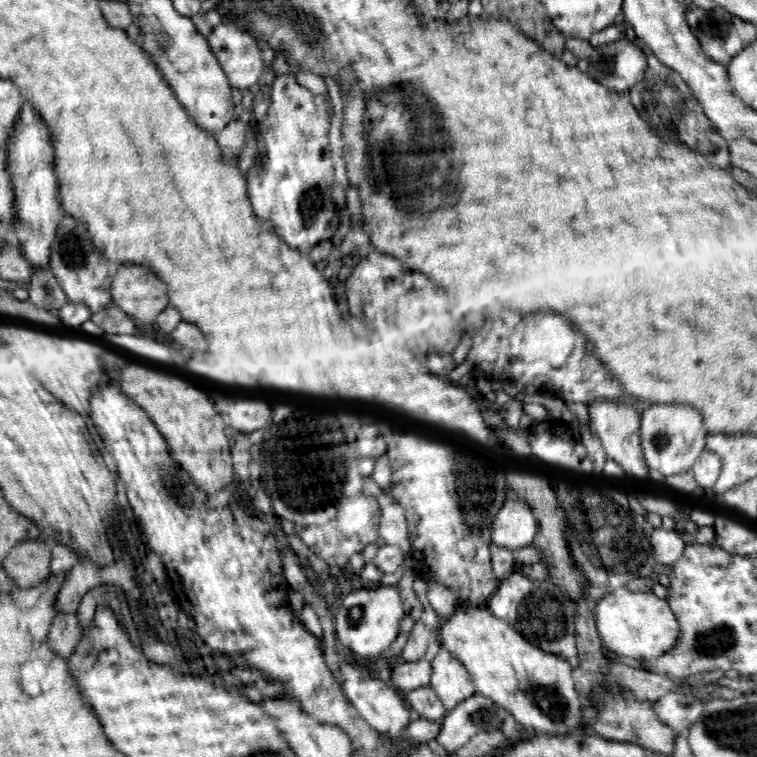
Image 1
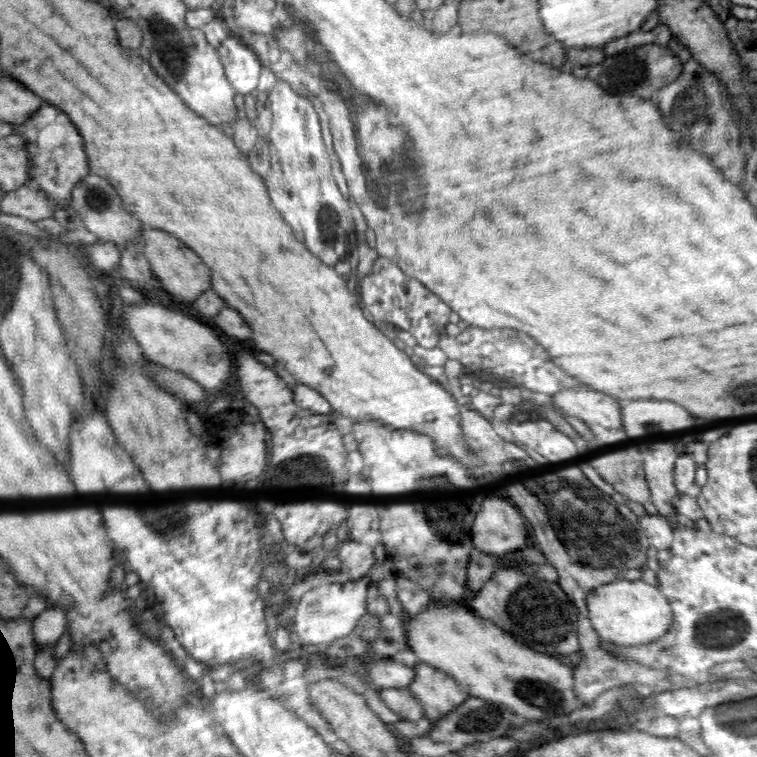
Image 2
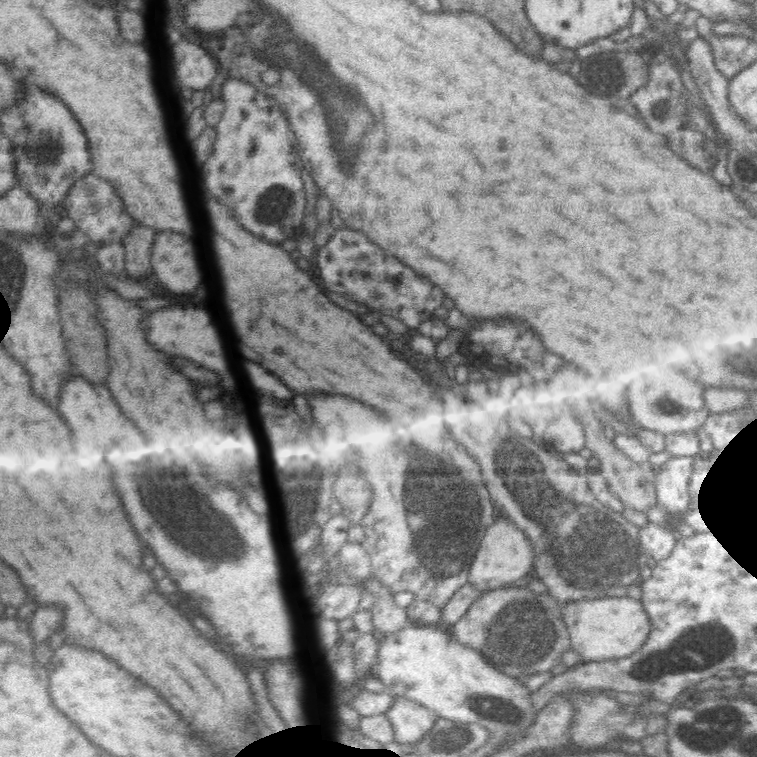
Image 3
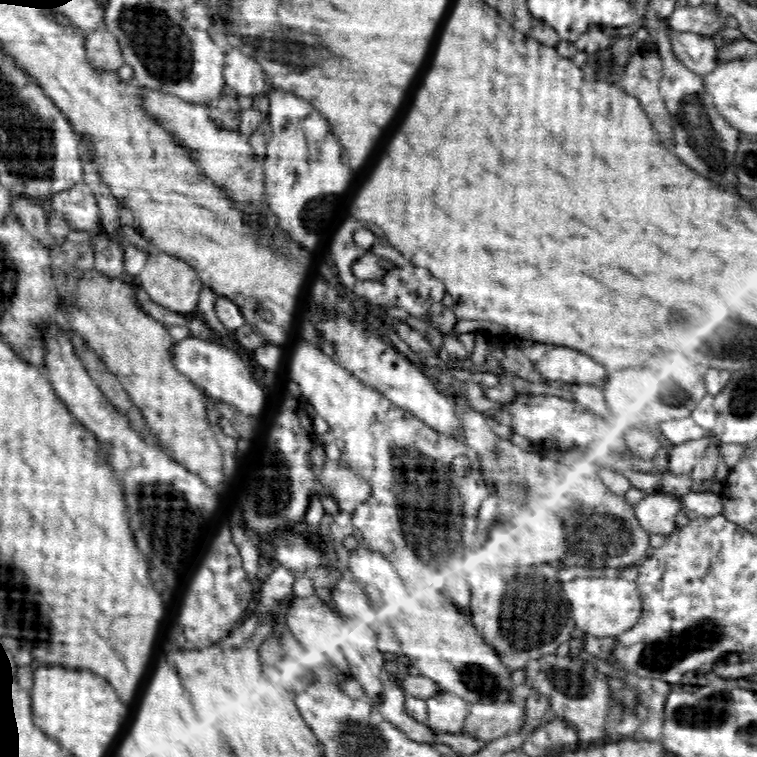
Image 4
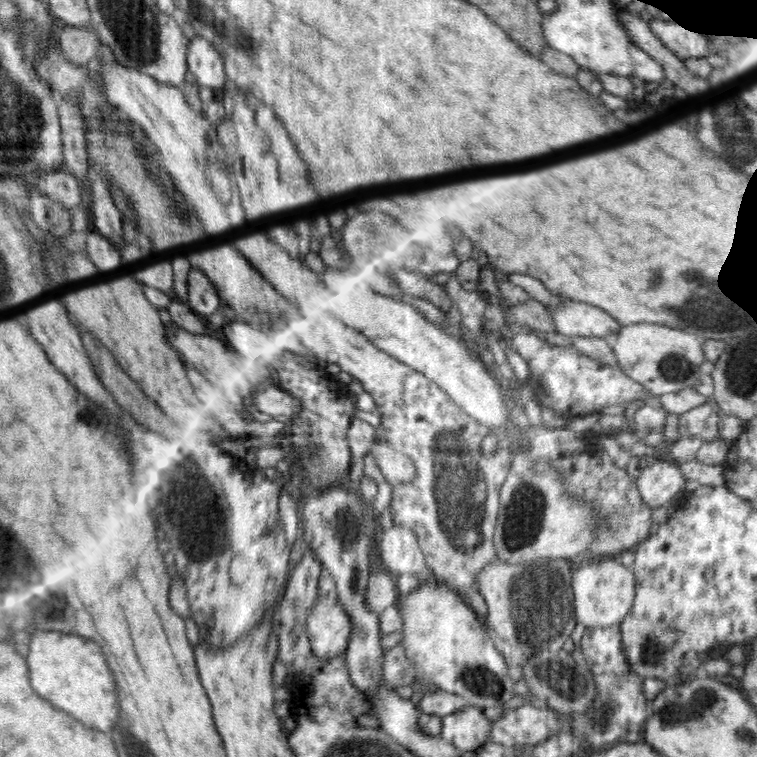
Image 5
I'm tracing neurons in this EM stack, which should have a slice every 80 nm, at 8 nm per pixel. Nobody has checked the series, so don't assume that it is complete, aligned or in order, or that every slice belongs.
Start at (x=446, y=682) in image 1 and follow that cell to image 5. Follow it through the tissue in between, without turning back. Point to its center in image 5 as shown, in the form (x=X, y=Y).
(x=469, y=728)

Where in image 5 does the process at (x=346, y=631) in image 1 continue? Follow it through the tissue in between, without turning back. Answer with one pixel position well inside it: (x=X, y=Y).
(x=328, y=633)

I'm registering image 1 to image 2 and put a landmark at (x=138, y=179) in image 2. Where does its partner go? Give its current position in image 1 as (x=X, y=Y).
(x=110, y=204)

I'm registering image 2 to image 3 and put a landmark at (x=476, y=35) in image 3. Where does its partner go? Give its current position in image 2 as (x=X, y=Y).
(x=491, y=44)

